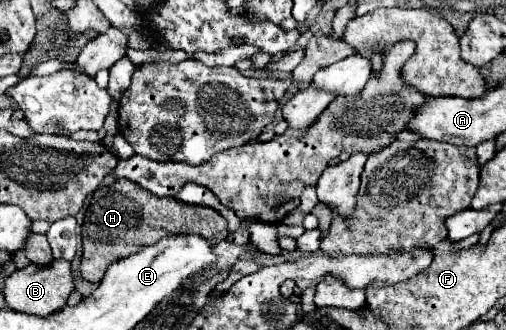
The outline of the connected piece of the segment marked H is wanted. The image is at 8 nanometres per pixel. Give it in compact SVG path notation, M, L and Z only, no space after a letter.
M119 178L107 188L93 192L91 204L85 212L83 222L83 260L81 260L81 276L89 282L99 282L103 278L105 268L121 260L141 246L149 246L163 236L179 234L179 232L193 232L205 236L213 246L227 238L227 222L225 218L209 208L209 206L195 206L185 204L175 198L157 198L149 194L149 190L129 182L127 178Z

